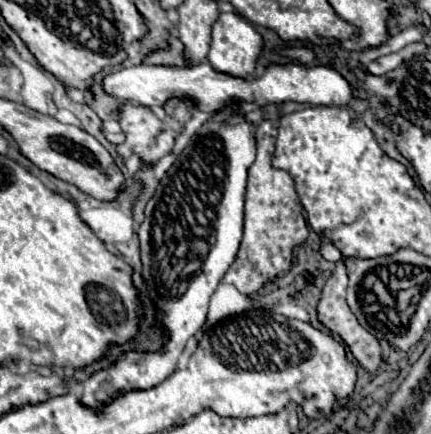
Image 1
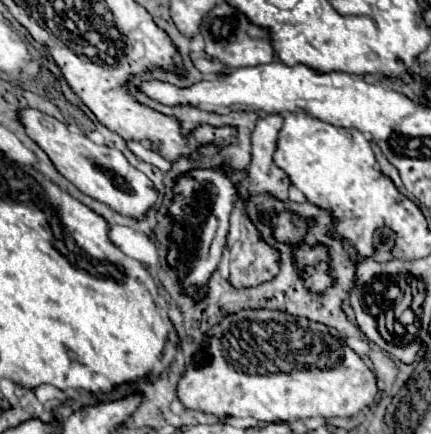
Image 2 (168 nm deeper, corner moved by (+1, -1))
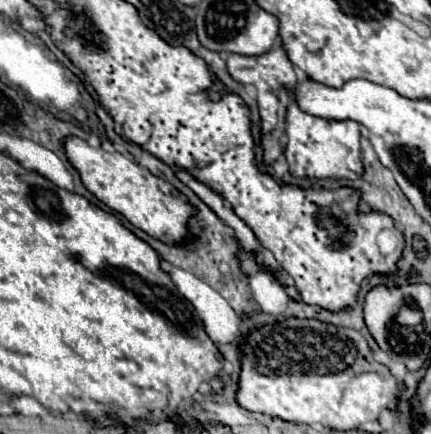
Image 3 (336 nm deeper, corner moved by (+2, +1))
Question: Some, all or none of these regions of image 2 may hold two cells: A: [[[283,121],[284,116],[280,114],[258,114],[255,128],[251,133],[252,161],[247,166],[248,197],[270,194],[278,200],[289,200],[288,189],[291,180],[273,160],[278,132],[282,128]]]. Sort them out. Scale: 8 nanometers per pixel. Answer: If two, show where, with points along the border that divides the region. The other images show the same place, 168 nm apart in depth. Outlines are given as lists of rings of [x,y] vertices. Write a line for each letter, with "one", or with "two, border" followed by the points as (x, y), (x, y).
A: one

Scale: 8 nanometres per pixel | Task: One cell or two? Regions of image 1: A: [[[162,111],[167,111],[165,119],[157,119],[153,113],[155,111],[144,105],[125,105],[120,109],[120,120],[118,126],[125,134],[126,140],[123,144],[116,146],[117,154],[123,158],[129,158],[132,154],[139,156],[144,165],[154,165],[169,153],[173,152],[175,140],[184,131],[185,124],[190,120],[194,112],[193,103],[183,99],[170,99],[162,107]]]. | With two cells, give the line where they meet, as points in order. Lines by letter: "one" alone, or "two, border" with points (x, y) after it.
A: one

